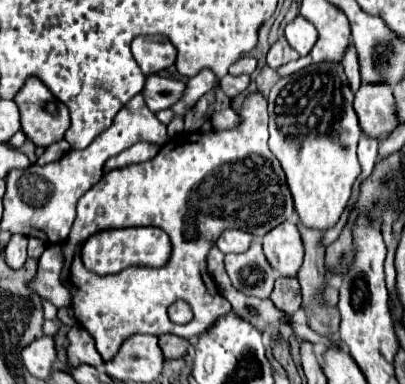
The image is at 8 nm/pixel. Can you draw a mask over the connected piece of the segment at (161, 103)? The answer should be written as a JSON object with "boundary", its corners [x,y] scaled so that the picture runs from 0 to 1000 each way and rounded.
{"boundary":[[[375,195],[375,201],[360,201],[360,221],[351,242],[365,247],[365,279],[375,289],[400,289],[440,268],[454,232],[459,232],[459,211]]]}

